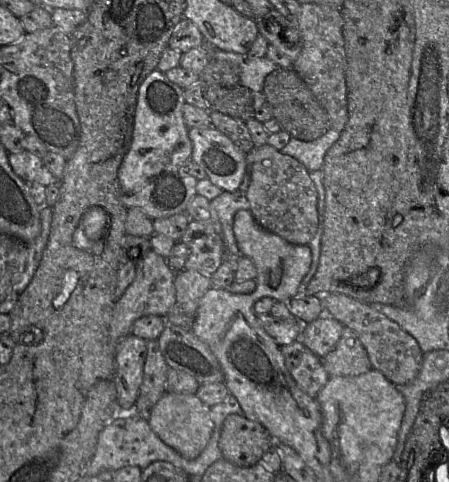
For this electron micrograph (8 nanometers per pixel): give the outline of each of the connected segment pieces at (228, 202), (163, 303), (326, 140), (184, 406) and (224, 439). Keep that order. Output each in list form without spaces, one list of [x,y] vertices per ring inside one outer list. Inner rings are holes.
[[[223,191],[219,196],[209,201],[217,214],[226,250],[232,257],[240,256],[233,232],[234,215],[239,210],[248,210],[249,203],[241,191]]]
[[[152,249],[142,260],[137,261],[134,264],[136,264],[135,278],[116,301],[111,325],[111,338],[115,344],[115,355],[117,343],[131,334],[132,326],[137,319],[149,315],[165,318],[176,302],[174,285],[176,271],[170,268],[166,259],[159,256]]]
[[[330,129],[323,136],[313,141],[291,138],[279,152],[295,158],[310,171],[319,171],[323,167],[324,157],[329,148],[339,139],[341,132]]]
[[[165,393],[148,413],[147,421],[165,444],[186,459],[194,459],[202,452],[211,438],[214,426],[210,406],[201,401],[195,393]]]
[[[243,414],[228,415],[222,426],[219,447],[223,457],[238,466],[254,466],[277,443],[257,421]]]

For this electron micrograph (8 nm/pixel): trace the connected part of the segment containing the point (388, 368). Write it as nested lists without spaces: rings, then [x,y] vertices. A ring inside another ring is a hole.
[[[339,293],[320,295],[324,315],[353,330],[365,348],[372,369],[381,372],[395,386],[406,385],[418,375],[424,353],[417,341],[397,323],[375,310],[371,305]]]

